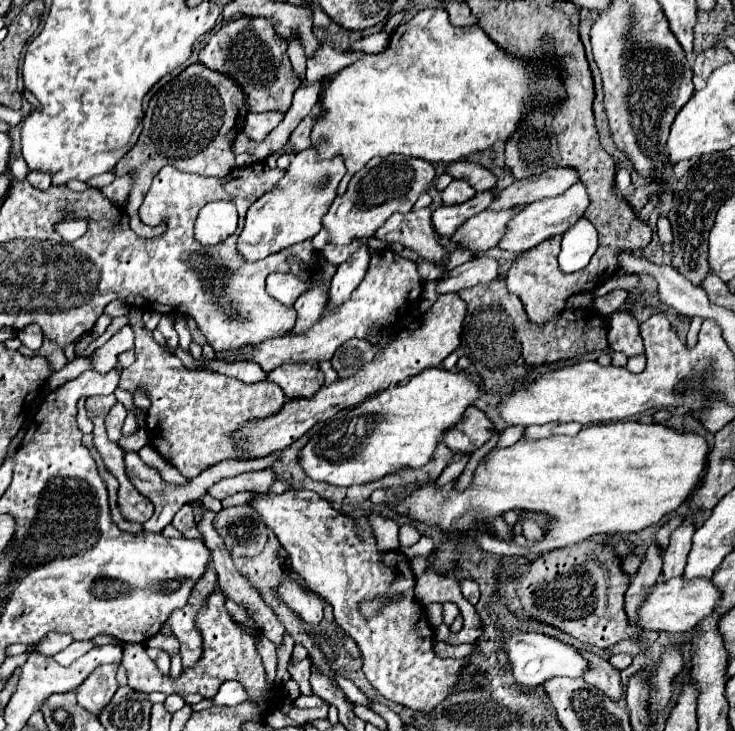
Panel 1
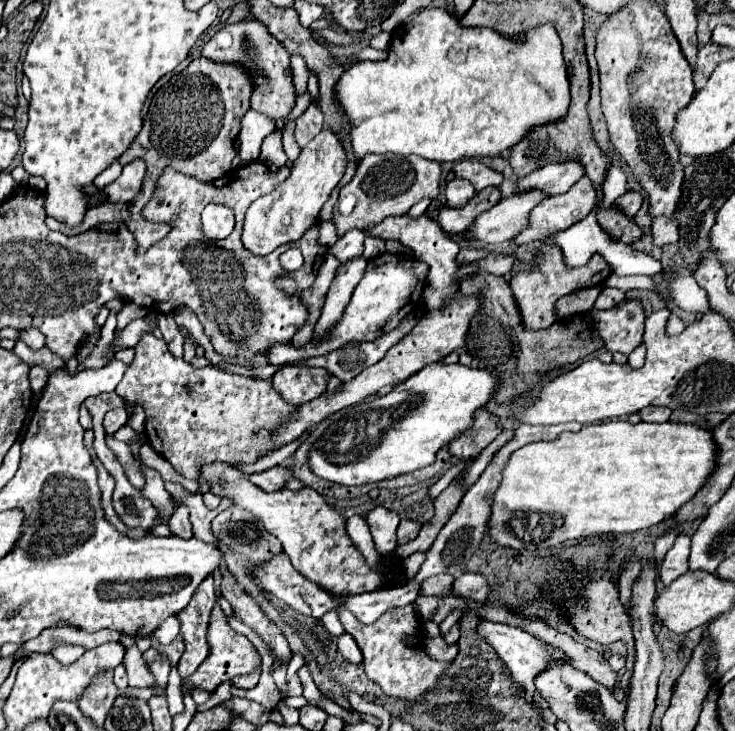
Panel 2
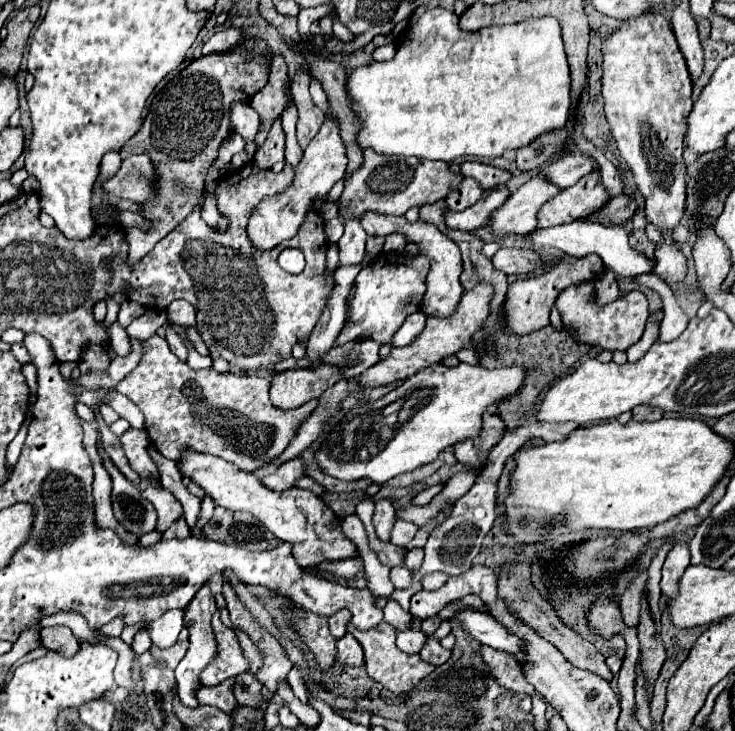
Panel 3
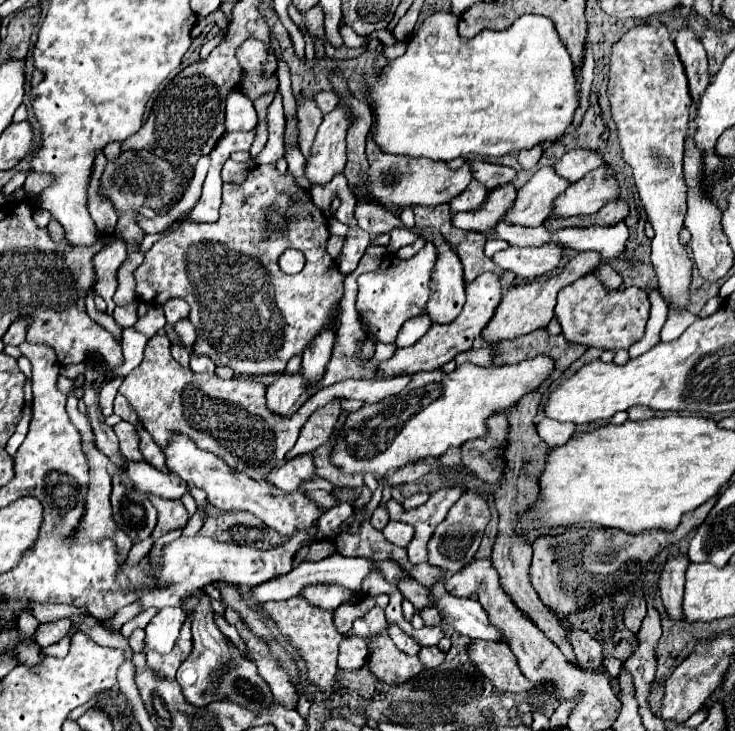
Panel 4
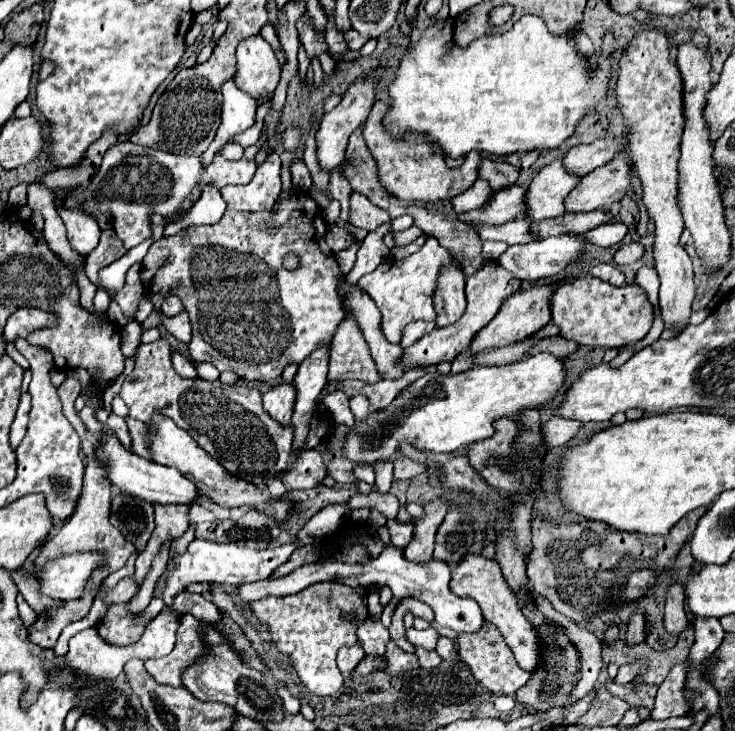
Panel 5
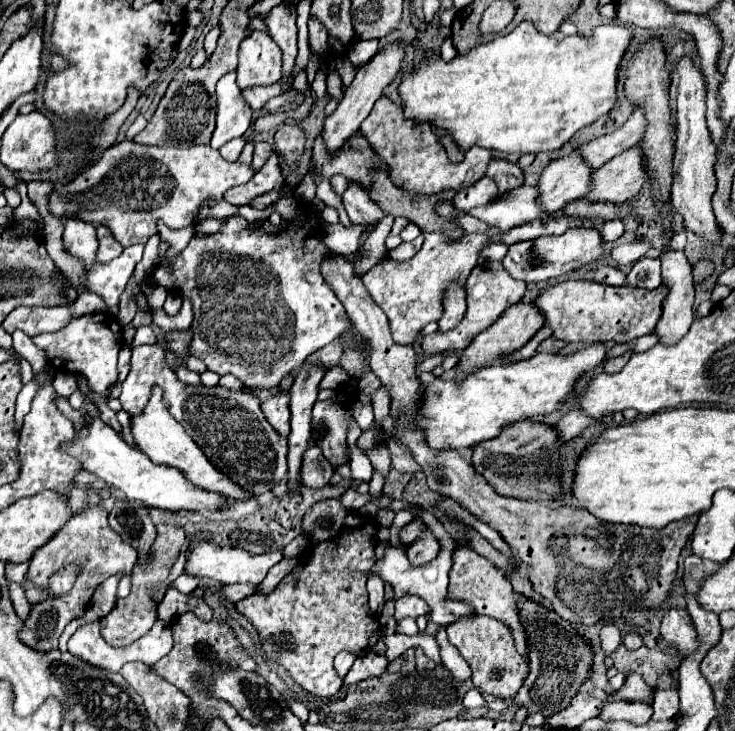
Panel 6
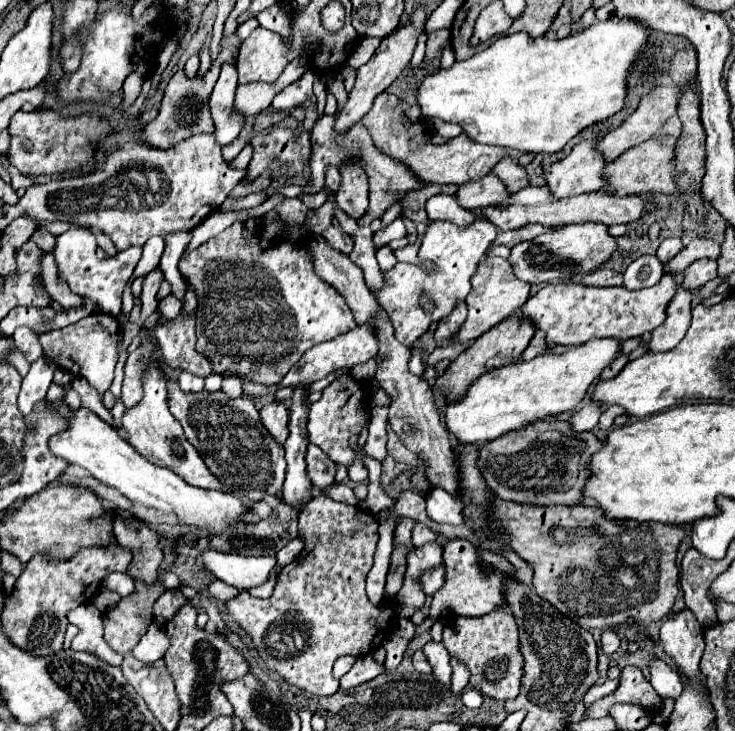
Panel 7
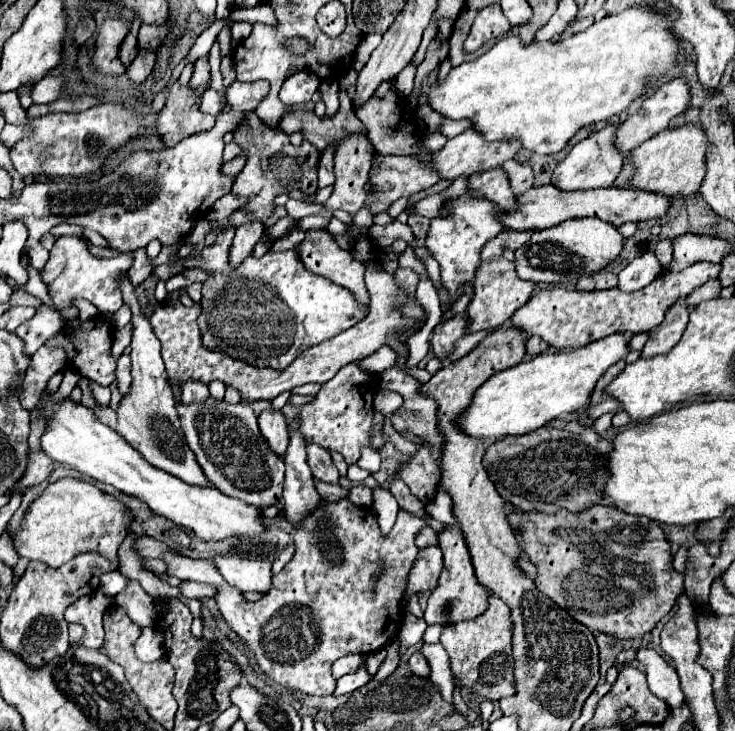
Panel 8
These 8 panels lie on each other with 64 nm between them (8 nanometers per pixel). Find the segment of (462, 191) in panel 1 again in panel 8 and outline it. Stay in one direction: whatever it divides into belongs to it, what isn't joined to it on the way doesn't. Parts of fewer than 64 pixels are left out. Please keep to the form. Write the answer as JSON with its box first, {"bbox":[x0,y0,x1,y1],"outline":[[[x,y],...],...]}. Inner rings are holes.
{"bbox":[468,166,518,212],"outline":[[[502,166],[490,168],[490,170],[486,170],[486,172],[472,174],[468,182],[470,182],[470,184],[468,184],[468,190],[470,190],[470,188],[478,188],[478,192],[482,192],[482,196],[494,200],[504,212],[514,212],[514,210],[518,210],[518,200],[516,200],[516,196],[512,194],[508,174],[504,172]]]}

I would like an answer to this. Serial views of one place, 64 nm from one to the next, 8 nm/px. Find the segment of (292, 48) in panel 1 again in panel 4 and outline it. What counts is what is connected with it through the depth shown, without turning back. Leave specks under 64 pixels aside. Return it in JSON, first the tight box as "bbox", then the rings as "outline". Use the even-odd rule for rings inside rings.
{"bbox":[298,100,322,158],"outline":[[[304,100],[298,108],[298,120],[300,120],[300,128],[298,128],[298,138],[300,138],[300,150],[304,154],[304,158],[310,158],[310,148],[316,136],[316,130],[322,122],[322,112],[316,106],[316,102],[312,100]]]}

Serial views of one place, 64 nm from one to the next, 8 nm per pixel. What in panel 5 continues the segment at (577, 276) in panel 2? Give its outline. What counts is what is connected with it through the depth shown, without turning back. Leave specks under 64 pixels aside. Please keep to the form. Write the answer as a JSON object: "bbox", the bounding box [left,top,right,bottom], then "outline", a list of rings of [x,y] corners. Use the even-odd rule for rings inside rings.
{"bbox":[470,286,550,354],"outline":[[[536,286],[532,290],[522,290],[516,296],[512,296],[510,300],[506,300],[506,304],[502,304],[500,312],[494,316],[494,320],[482,328],[476,338],[470,344],[470,352],[478,354],[486,348],[502,348],[502,346],[510,346],[516,342],[522,342],[526,338],[530,338],[532,334],[536,334],[540,328],[544,328],[550,322],[550,286]]]}

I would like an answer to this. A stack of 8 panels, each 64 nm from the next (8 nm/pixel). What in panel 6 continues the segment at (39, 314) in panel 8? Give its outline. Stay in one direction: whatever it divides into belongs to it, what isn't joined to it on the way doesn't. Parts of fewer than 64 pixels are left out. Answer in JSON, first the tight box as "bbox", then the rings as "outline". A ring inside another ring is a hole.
{"bbox":[12,330,48,372],"outline":[[[16,330],[16,332],[12,334],[12,340],[14,340],[14,350],[20,352],[20,354],[32,364],[34,372],[40,372],[40,370],[48,364],[46,354],[32,342],[32,338],[30,338],[26,332]]]}

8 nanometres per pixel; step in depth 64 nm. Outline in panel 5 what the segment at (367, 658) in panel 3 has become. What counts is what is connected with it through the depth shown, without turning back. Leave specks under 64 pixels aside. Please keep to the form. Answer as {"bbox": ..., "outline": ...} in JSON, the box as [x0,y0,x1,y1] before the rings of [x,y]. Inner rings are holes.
{"bbox":[386,642,418,676],"outline":[[[394,642],[388,644],[388,648],[386,648],[386,662],[388,662],[386,664],[386,672],[392,674],[392,676],[398,676],[398,674],[404,674],[406,670],[418,668],[416,656],[400,650]]]}

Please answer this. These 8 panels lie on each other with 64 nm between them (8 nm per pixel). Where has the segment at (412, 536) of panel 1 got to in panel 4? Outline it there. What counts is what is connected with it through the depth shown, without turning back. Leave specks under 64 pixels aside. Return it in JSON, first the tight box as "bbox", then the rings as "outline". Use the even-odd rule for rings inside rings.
{"bbox":[382,520,414,548],"outline":[[[390,520],[382,532],[384,532],[384,536],[386,536],[388,542],[392,542],[396,546],[402,546],[402,548],[408,546],[408,542],[414,536],[414,528],[410,524],[406,524],[406,522],[394,522],[394,520]]]}

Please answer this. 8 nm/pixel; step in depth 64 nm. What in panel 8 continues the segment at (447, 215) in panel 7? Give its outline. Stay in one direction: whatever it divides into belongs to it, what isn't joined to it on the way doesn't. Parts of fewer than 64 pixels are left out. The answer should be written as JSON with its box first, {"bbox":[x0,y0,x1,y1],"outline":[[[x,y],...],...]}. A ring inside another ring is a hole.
{"bbox":[416,194,446,218],"outline":[[[432,194],[432,196],[426,196],[424,200],[420,200],[416,204],[416,212],[426,216],[426,218],[434,218],[442,212],[444,204],[446,204],[446,198],[442,198],[440,194]]]}

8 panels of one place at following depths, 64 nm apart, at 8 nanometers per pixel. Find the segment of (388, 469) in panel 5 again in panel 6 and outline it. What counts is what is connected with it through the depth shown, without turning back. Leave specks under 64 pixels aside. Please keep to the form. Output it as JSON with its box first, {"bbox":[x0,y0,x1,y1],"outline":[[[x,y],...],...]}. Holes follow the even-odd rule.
{"bbox":[368,442,390,476],"outline":[[[380,442],[380,446],[372,446],[372,448],[374,448],[374,450],[368,452],[368,458],[370,458],[372,466],[378,468],[378,470],[386,476],[386,474],[388,474],[388,468],[390,468],[390,454],[388,454],[388,448],[386,448],[386,444],[382,444],[382,442]]]}

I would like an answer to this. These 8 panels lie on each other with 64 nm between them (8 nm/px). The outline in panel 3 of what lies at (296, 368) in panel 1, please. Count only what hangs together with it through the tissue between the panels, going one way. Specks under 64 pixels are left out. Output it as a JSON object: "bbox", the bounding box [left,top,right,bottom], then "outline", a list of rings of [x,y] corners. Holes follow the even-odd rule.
{"bbox":[270,364,342,410],"outline":[[[326,364],[322,368],[298,368],[284,370],[274,376],[270,386],[270,400],[276,408],[292,410],[306,404],[312,398],[318,398],[324,390],[332,388],[338,380],[342,380],[340,366]]]}

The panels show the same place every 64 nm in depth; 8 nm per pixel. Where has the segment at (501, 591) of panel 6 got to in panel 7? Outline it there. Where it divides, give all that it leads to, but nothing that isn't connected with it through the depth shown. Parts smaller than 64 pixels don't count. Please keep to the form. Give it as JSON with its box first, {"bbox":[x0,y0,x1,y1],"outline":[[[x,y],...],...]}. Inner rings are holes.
{"bbox":[430,538,506,616],"outline":[[[452,538],[444,542],[444,586],[432,596],[430,604],[430,616],[482,616],[486,612],[492,612],[498,604],[506,604],[502,596],[502,578],[496,574],[484,576],[480,568],[480,560],[476,554],[476,548],[466,538]]]}

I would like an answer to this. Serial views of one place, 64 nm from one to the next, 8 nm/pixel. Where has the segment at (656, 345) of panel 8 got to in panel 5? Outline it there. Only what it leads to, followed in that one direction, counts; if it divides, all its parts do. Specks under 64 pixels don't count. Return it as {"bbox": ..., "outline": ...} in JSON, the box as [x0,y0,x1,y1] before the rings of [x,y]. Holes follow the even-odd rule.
{"bbox":[618,30,694,334],"outline":[[[644,30],[640,32],[628,52],[620,60],[618,70],[618,108],[624,114],[630,142],[630,158],[636,174],[644,186],[644,204],[650,218],[656,224],[654,242],[654,266],[660,276],[660,312],[666,328],[674,328],[680,334],[690,320],[694,282],[692,262],[686,250],[678,244],[684,228],[682,214],[676,206],[676,184],[678,184],[678,144],[682,136],[682,80],[678,68],[668,60],[668,40],[664,32]]]}

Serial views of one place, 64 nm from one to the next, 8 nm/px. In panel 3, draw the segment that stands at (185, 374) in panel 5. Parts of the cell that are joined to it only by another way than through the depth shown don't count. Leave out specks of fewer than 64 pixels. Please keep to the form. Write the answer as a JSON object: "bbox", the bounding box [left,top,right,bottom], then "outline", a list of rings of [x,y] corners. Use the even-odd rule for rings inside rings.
{"bbox":[164,324,188,362],"outline":[[[166,324],[164,328],[166,328],[166,340],[168,340],[170,350],[172,350],[172,352],[182,360],[182,362],[186,362],[186,360],[188,360],[188,346],[186,346],[184,338],[178,336],[178,334],[170,328],[170,324]]]}

